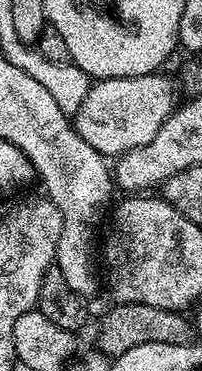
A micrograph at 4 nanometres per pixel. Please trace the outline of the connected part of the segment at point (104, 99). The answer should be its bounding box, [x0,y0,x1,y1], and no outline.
[74,73,178,157]

